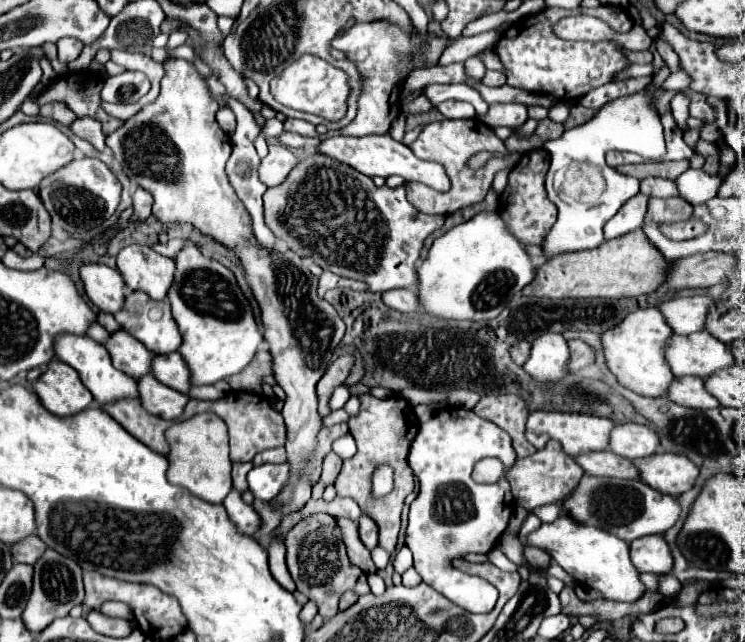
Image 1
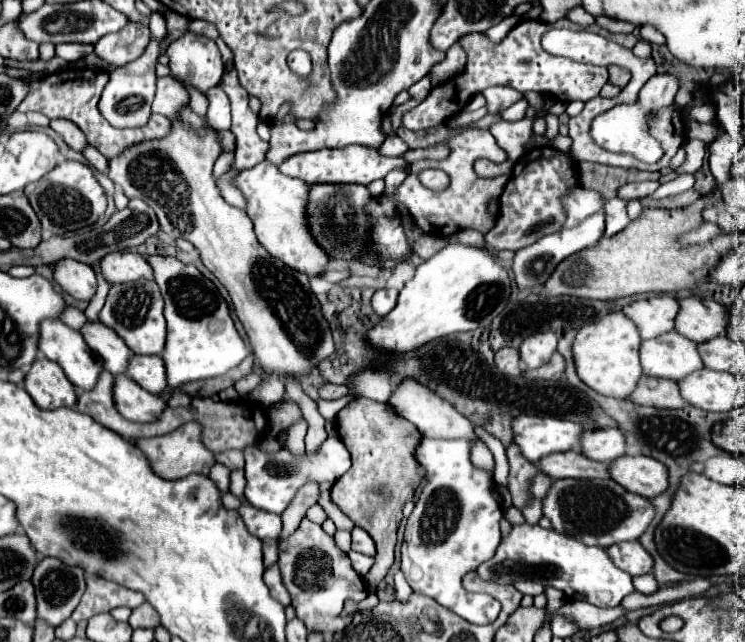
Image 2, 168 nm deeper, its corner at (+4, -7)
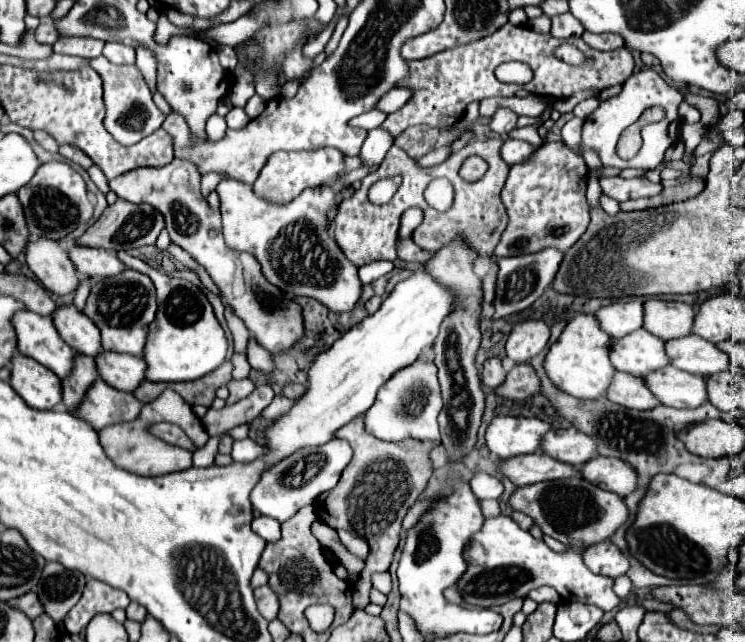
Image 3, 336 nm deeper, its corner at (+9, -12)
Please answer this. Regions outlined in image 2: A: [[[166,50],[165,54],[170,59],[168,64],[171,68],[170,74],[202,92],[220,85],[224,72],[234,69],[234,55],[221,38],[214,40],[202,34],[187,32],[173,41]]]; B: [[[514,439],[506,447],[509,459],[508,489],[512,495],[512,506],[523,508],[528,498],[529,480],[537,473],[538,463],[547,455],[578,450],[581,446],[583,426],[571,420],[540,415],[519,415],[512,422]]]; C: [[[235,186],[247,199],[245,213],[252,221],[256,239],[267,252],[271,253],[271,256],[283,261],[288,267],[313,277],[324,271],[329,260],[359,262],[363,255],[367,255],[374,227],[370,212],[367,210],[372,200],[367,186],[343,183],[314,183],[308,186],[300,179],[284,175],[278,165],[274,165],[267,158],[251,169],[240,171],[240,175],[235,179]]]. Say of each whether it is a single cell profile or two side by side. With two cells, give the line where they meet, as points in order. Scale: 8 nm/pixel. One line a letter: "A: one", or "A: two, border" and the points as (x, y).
A: two, border (215, 40), (214, 43), (226, 69)
B: two, border (513, 440), (521, 453), (537, 466)
C: two, border (308, 186), (306, 202), (304, 204), (304, 221), (311, 239), (329, 259)

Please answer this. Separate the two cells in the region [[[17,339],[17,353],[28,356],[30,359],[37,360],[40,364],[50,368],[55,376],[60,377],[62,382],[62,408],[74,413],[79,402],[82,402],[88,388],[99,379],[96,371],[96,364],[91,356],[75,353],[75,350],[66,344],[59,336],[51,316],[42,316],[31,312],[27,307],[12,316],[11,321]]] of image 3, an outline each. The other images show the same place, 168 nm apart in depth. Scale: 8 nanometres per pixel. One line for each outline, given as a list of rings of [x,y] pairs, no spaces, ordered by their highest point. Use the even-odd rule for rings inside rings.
[[[25,307],[12,316],[11,324],[16,333],[17,353],[37,360],[60,379],[69,376],[76,353],[59,336],[51,316],[36,314]]]
[[[76,353],[74,365],[69,376],[61,379],[62,408],[74,413],[79,402],[82,402],[88,388],[99,379],[96,364],[91,356]]]

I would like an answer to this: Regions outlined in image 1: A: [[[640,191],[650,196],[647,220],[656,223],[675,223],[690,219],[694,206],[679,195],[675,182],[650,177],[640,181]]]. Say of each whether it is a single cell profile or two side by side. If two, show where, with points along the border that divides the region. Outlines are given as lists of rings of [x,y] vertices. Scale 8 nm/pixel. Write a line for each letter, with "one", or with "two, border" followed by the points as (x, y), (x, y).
A: two, border (678, 195), (666, 198), (650, 197)

